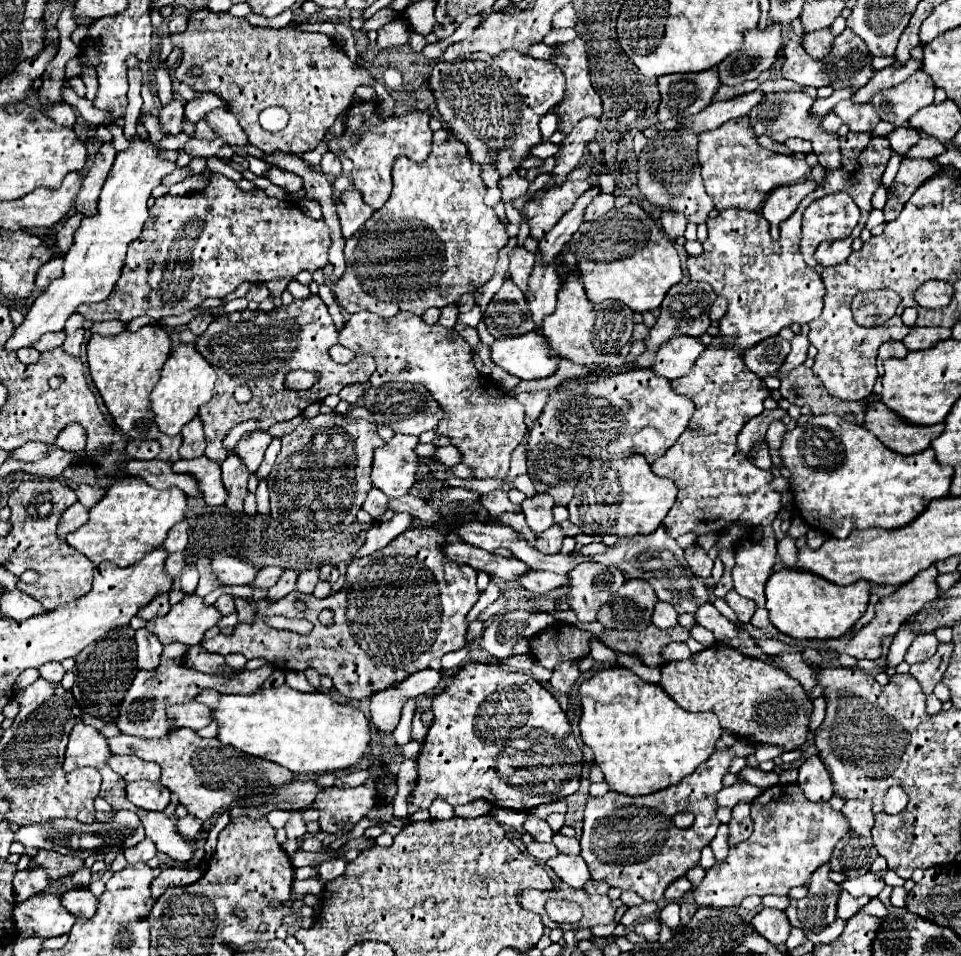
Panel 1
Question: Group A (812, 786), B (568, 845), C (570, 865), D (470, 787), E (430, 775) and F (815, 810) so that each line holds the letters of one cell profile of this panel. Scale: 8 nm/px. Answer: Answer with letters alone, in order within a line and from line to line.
A
B
C
D E
F

